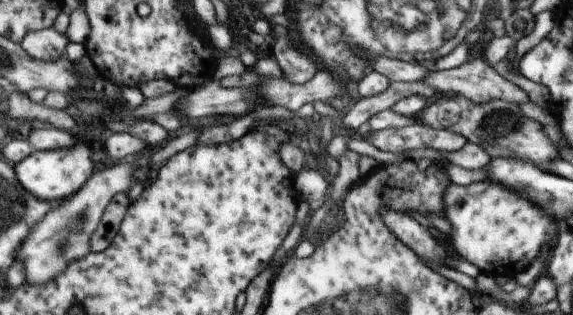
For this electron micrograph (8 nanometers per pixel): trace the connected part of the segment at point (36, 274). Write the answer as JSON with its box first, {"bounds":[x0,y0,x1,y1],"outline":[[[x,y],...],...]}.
{"bounds":[18,161,134,285],"outline":[[[120,161],[112,168],[95,172],[81,191],[73,194],[69,201],[51,211],[43,221],[33,227],[18,257],[27,267],[27,279],[31,285],[51,283],[61,273],[65,273],[73,261],[83,259],[93,252],[93,235],[96,235],[109,205],[117,194],[129,192],[134,169],[130,163]]]}

